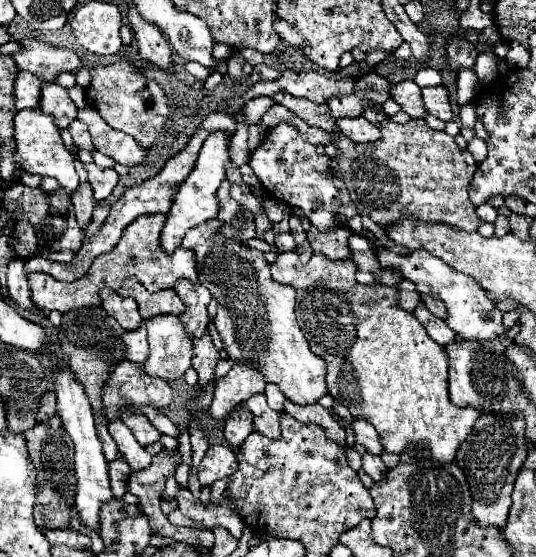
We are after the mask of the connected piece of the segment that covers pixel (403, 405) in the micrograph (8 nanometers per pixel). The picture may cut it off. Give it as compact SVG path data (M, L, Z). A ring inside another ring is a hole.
M342 225L334 227L334 231L318 231L316 227L310 227L308 239L312 249L318 253L314 253L308 263L300 263L296 251L280 253L270 265L272 279L278 283L288 283L296 289L296 319L312 353L328 363L328 393L340 405L348 407L354 419L366 419L372 423L388 453L402 455L410 449L410 455L418 457L418 451L428 451L426 459L452 463L460 443L466 441L480 413L472 407L452 405L448 395L448 355L430 339L424 325L416 321L412 313L400 309L398 289L388 285L362 285L354 279L356 263L348 259L352 257L352 249L348 247L350 235L352 231Z

